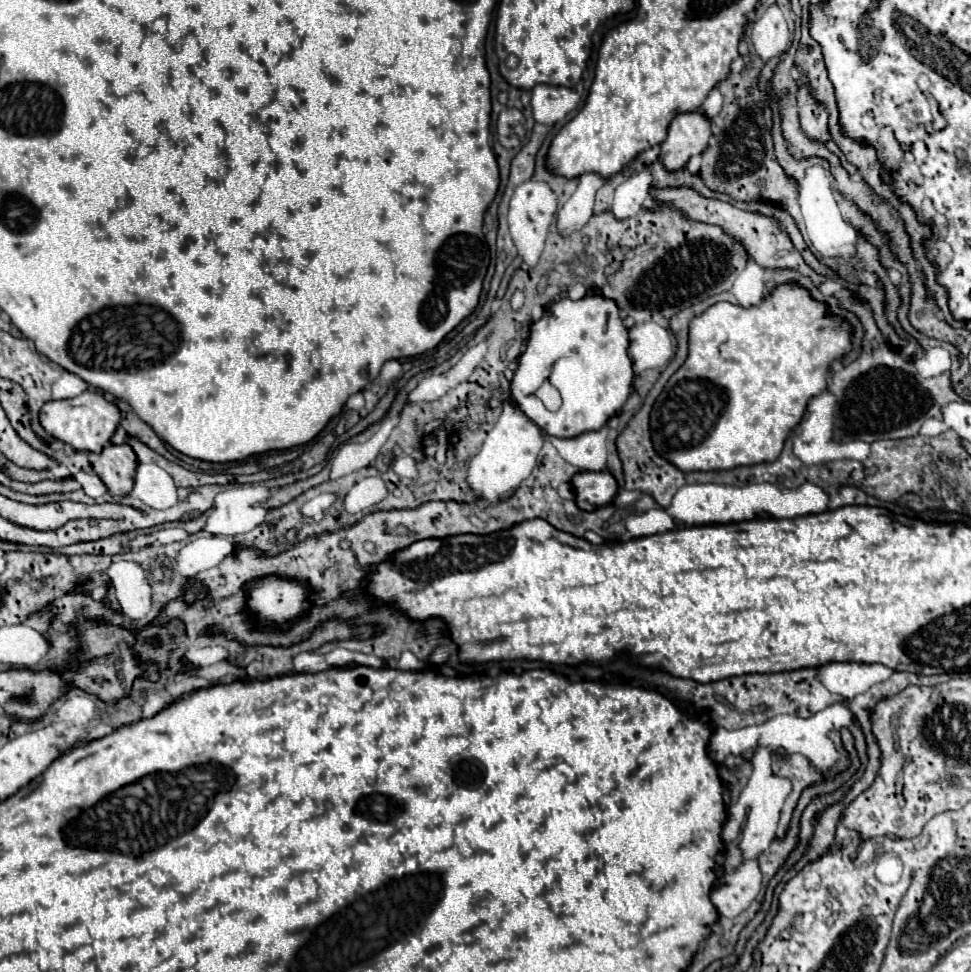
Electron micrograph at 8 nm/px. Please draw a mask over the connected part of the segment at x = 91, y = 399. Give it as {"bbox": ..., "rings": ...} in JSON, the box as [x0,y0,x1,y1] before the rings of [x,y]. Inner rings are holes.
{"bbox":[40,391,120,453],"rings":[[[84,391],[74,399],[62,399],[62,401],[48,401],[40,409],[40,425],[44,431],[64,443],[68,443],[76,451],[92,451],[100,453],[114,435],[120,421],[120,411],[114,403],[108,403],[100,393],[96,391]]]}

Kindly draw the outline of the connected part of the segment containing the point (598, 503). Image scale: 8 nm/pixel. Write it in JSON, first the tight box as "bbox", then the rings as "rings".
{"bbox":[572,471,618,511],"rings":[[[582,471],[572,477],[572,489],[576,495],[574,499],[576,505],[584,511],[592,511],[612,503],[618,491],[618,483],[608,471],[602,471],[602,473]]]}

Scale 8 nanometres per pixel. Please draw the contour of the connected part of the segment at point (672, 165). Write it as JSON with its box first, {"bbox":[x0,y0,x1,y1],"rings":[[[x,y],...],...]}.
{"bbox":[660,111,712,171],"rings":[[[694,111],[676,115],[668,127],[668,137],[660,145],[660,161],[666,171],[686,167],[692,155],[700,155],[712,137],[710,121]]]}

